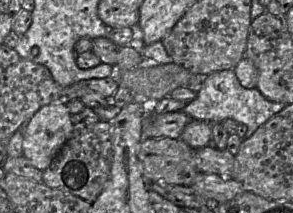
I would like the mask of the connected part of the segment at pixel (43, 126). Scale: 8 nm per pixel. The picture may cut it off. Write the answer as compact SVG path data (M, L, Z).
M64 103L41 107L27 123L23 135L23 156L39 170L45 170L73 129L71 113Z

